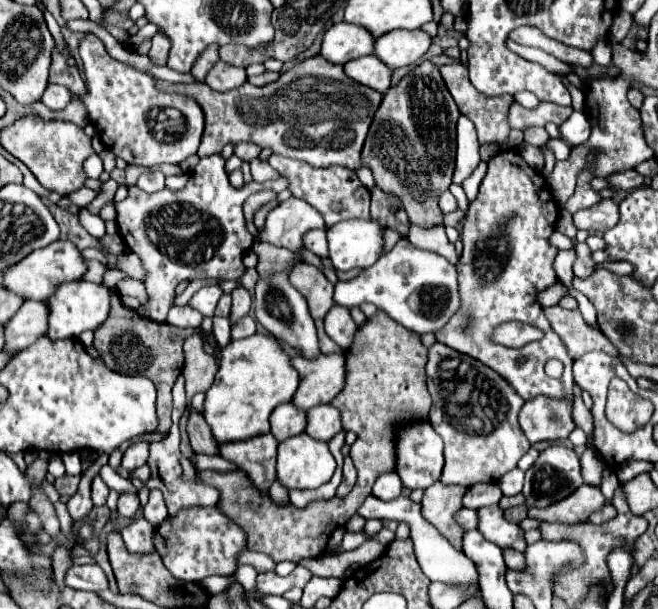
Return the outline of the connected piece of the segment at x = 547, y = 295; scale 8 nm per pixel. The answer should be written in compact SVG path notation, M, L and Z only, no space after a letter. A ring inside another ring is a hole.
M555 285L547 291L543 291L543 295L539 295L539 303L543 303L543 307L551 307L551 305L557 305L565 295L569 295L567 287L563 285Z

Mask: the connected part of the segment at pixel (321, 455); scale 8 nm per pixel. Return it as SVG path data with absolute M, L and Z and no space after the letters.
M301 433L279 443L277 479L287 489L317 489L331 479L333 471L335 459L325 441Z

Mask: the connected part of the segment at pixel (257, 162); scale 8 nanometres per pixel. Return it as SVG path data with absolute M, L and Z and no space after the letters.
M259 157L252 159L249 162L253 180L256 181L256 176L269 176L271 180L278 179L280 174L275 171L267 161L262 161Z

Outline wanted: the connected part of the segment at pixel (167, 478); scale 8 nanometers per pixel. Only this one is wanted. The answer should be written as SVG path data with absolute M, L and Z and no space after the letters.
M183 375L175 381L175 387L172 389L173 410L172 425L169 430L167 439L159 441L159 443L151 443L149 445L149 459L147 465L151 467L151 477L147 481L149 489L159 489L163 493L163 499L167 503L167 509L171 515L175 515L175 511L179 511L179 507L205 507L205 505L215 505L219 501L219 491L215 487L209 487L205 483L201 483L201 479L197 477L195 467L181 457L179 451L179 443L181 443L181 433L179 433L179 419L185 411L185 379Z

